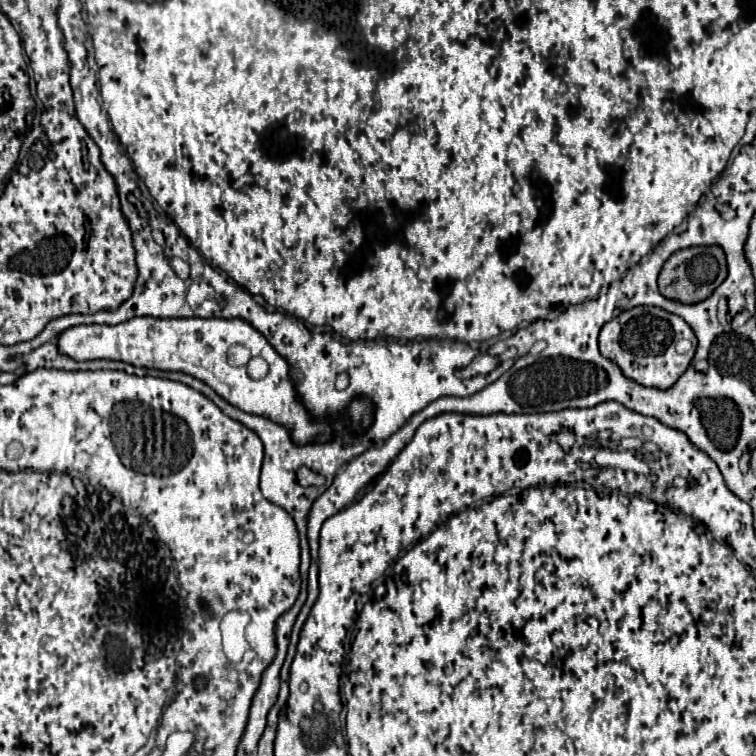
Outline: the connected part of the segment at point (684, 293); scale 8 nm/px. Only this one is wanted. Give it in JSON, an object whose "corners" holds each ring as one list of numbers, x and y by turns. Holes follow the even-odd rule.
{"corners":[[710,245,710,247,688,247,682,251,676,251,662,267,660,277,658,277,658,287,660,293,668,299,680,301,680,303,698,303,704,301,706,297,712,295,712,291,726,279,728,267,726,267,726,257,722,247],[724,259,724,271,722,271,722,261]]}

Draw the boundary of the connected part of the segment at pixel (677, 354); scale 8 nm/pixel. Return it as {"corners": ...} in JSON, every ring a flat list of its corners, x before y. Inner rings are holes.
{"corners":[[634,307,630,311,622,311,600,331,600,353,614,361,628,379,634,379,646,387,672,387,690,365,694,349,696,337,688,323,660,307],[682,341,688,343,688,351,680,351]]}

